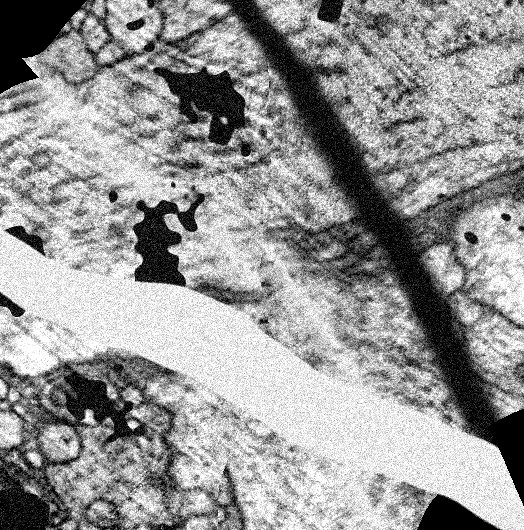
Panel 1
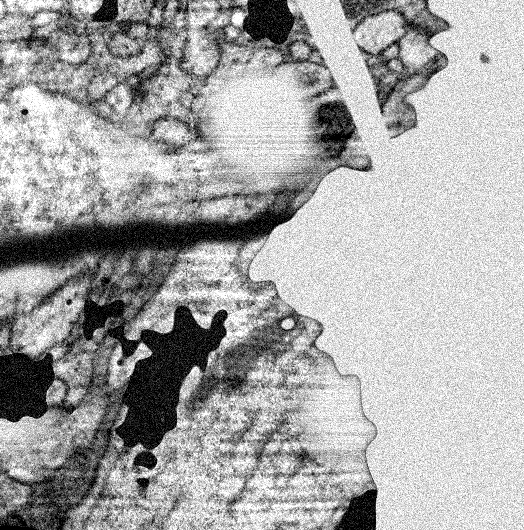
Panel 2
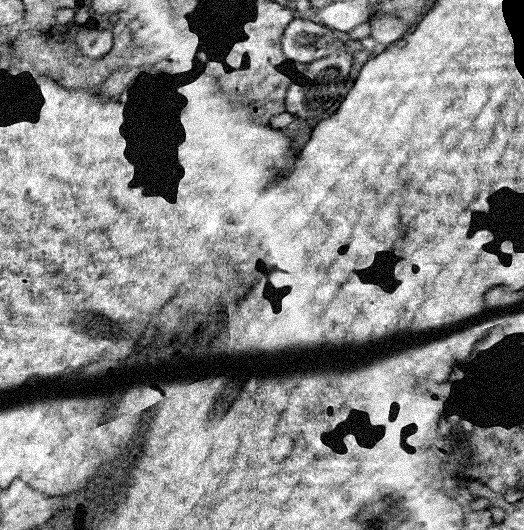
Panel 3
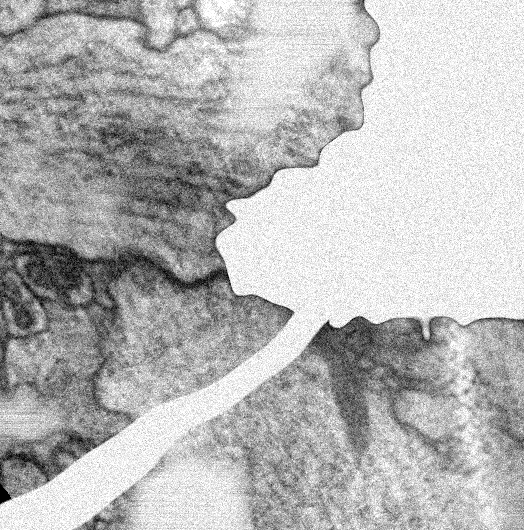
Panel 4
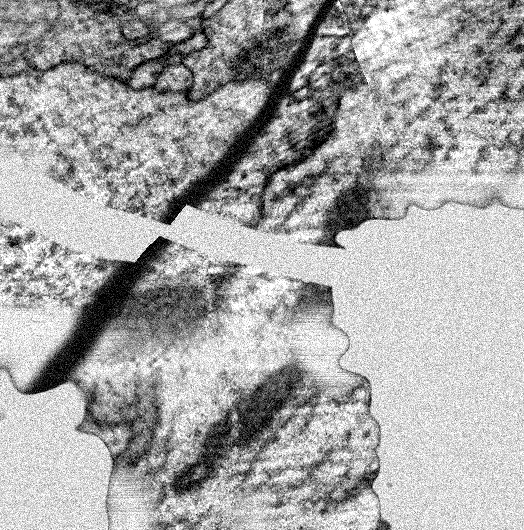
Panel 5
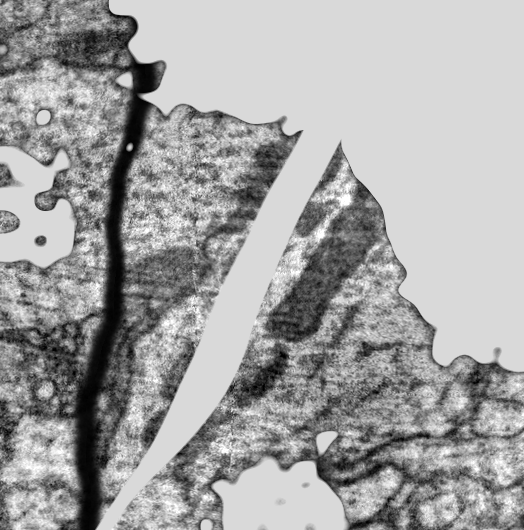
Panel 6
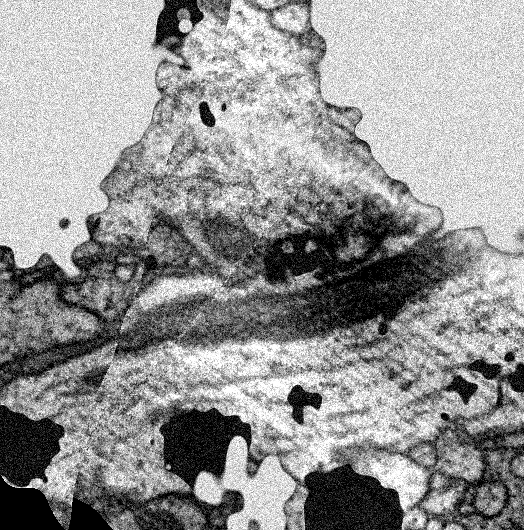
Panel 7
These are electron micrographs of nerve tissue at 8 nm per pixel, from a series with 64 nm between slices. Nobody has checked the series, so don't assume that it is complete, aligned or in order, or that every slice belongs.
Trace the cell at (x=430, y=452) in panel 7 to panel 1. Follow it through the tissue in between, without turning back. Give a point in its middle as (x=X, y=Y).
(x=111, y=51)

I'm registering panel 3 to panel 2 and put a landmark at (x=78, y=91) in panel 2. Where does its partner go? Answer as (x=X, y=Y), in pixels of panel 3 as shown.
(x=97, y=83)

